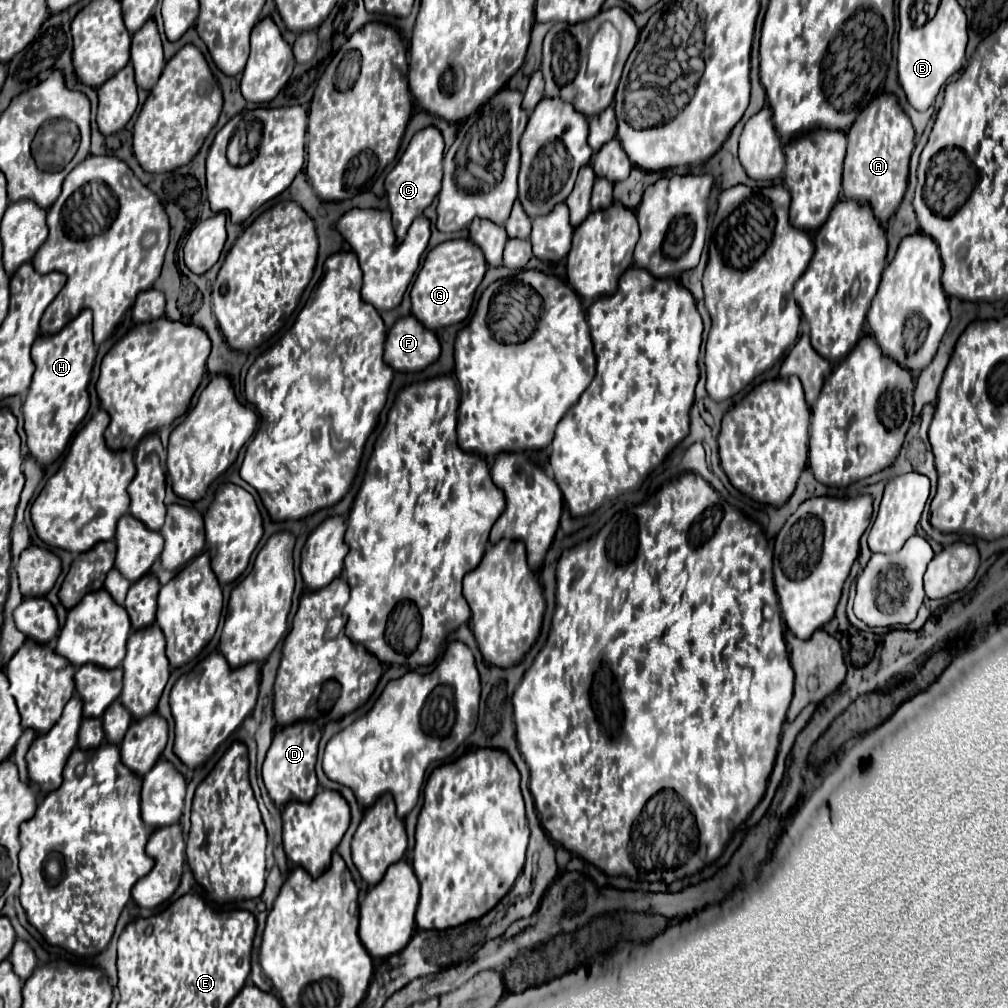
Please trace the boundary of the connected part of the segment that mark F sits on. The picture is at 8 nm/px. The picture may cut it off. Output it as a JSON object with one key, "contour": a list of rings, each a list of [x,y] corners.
{"contour":[[[414,315],[402,317],[388,331],[384,361],[396,371],[422,371],[440,355],[436,335]]]}

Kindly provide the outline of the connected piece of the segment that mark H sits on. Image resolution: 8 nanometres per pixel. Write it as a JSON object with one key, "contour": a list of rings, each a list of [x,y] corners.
{"contour":[[[84,309],[56,335],[40,335],[32,345],[32,361],[36,365],[28,397],[24,401],[24,429],[30,455],[40,465],[54,463],[66,449],[72,433],[88,411],[88,383],[96,359],[92,341],[92,311]]]}

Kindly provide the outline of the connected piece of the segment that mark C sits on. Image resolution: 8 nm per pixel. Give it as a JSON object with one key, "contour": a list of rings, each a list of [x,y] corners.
{"contour":[[[430,125],[426,129],[420,129],[412,137],[404,155],[400,157],[396,167],[388,173],[384,187],[386,187],[386,195],[388,195],[388,203],[390,203],[390,211],[392,211],[392,227],[396,231],[398,243],[404,239],[412,221],[418,215],[422,215],[422,211],[438,195],[440,181],[442,181],[442,155],[444,155],[442,133]]]}

